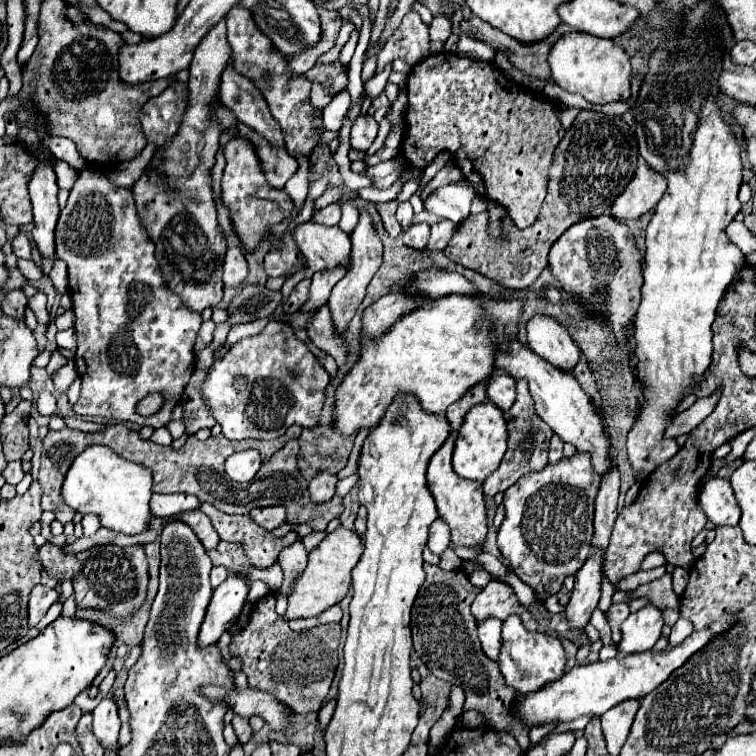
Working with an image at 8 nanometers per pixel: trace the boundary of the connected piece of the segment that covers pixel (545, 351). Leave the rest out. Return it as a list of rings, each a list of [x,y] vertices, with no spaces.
[[[535,315],[527,325],[527,333],[529,347],[535,351],[535,355],[549,361],[555,369],[571,373],[573,367],[579,363],[579,347],[573,343],[567,329],[561,327],[557,321],[545,315]]]

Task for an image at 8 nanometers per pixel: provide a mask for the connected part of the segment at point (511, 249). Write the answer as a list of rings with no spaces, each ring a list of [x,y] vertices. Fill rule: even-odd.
[[[581,111],[577,115],[577,119],[573,121],[571,129],[567,129],[565,137],[561,139],[555,155],[553,155],[553,167],[551,167],[551,181],[549,181],[549,191],[547,197],[543,201],[543,207],[539,211],[537,221],[533,223],[533,229],[517,229],[513,225],[513,221],[509,217],[505,217],[505,225],[503,229],[507,231],[507,235],[503,239],[491,239],[487,233],[487,213],[479,213],[479,215],[471,215],[465,223],[461,223],[455,231],[455,235],[451,237],[451,241],[447,243],[447,247],[443,249],[443,253],[453,261],[453,263],[461,263],[467,269],[473,269],[509,289],[527,289],[537,277],[539,273],[547,267],[547,253],[551,249],[551,245],[575,223],[589,219],[589,217],[599,217],[605,211],[611,209],[611,205],[615,203],[615,199],[625,191],[627,183],[633,179],[635,169],[637,169],[637,139],[631,131],[631,127],[621,119],[621,117],[609,117],[603,113],[595,113],[595,111]]]

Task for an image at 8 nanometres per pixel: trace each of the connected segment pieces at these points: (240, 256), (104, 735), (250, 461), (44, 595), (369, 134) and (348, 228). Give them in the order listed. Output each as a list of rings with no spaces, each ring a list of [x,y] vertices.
[[[231,247],[223,259],[223,283],[225,287],[239,287],[247,275],[247,259],[239,247]]]
[[[101,699],[97,709],[93,711],[93,733],[103,749],[119,751],[119,715],[117,705],[111,699]]]
[[[255,449],[233,453],[225,461],[225,473],[237,483],[251,481],[255,477],[255,473],[259,471],[259,467],[261,467],[261,457]]]
[[[45,585],[33,587],[31,597],[29,597],[29,625],[31,627],[35,627],[43,619],[43,615],[57,601],[57,597],[59,597],[59,593],[51,587],[45,587]]]
[[[359,115],[351,129],[351,147],[367,151],[377,137],[377,129],[379,125],[373,119],[373,115]]]
[[[353,199],[345,201],[345,203],[341,205],[341,209],[343,209],[343,217],[341,217],[339,227],[341,227],[345,233],[351,233],[351,231],[353,231],[353,227],[357,225],[357,219],[359,219],[359,209],[357,209],[357,205],[353,203]]]

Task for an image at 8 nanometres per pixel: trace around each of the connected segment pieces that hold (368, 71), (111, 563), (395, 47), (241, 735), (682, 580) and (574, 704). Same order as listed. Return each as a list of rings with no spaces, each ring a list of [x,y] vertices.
[[[377,54],[368,57],[362,67],[362,80],[365,83],[369,79],[371,79],[376,71],[376,61],[377,61]]]
[[[45,543],[37,549],[37,561],[57,583],[63,583],[65,579],[73,583],[75,603],[81,609],[101,609],[117,619],[127,619],[137,613],[145,601],[149,573],[143,545],[97,545],[81,555],[65,555],[61,547]]]
[[[411,11],[403,17],[399,29],[385,41],[385,47],[379,53],[377,73],[383,71],[387,61],[405,59],[415,65],[429,55],[429,27],[421,21],[421,17]]]
[[[233,717],[233,729],[235,735],[239,739],[239,743],[247,743],[251,739],[251,727],[249,727],[249,719],[241,719],[241,717]]]
[[[677,567],[677,569],[673,571],[673,591],[675,591],[677,595],[681,595],[681,593],[685,591],[687,577],[689,577],[689,573],[687,573],[685,569],[681,569],[681,567]]]
[[[725,613],[715,623],[701,631],[693,631],[681,645],[665,647],[663,651],[645,651],[637,655],[617,655],[609,661],[597,661],[589,665],[577,665],[571,671],[567,671],[559,681],[549,683],[543,687],[543,691],[535,691],[529,695],[519,697],[517,701],[517,715],[533,725],[549,723],[549,721],[573,721],[581,715],[593,715],[599,717],[611,707],[615,707],[621,701],[627,699],[641,699],[647,693],[651,693],[657,685],[661,685],[675,669],[679,669],[689,657],[693,657],[701,647],[709,645],[709,641],[729,629],[729,625],[735,623],[733,613]]]

